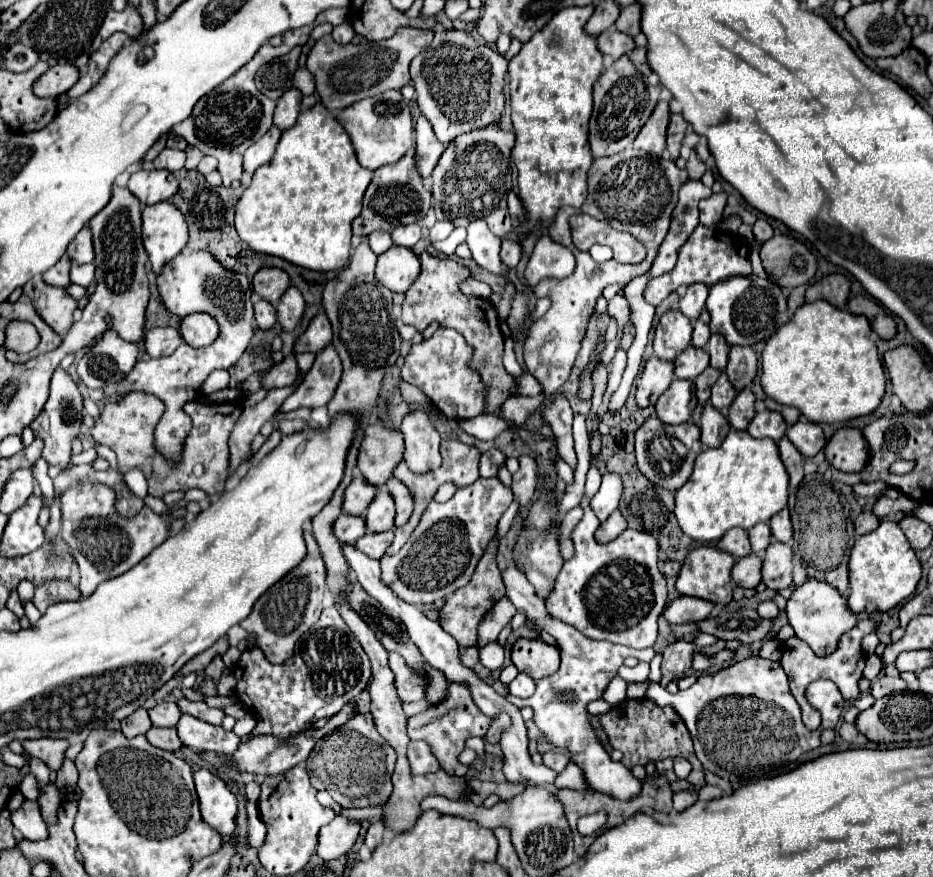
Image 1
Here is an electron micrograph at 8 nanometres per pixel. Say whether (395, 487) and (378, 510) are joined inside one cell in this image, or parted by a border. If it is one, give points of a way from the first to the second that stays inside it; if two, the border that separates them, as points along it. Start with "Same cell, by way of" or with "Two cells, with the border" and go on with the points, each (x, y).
Two cells, with the border (385, 487), (386, 490), (390, 492), (395, 502), (395, 527)

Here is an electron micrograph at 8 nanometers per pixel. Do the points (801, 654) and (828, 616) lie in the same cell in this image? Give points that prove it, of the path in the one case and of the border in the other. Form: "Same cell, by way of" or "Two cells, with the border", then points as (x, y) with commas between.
Two cells, with the border (796, 636), (803, 640), (816, 656), (827, 656), (836, 650), (840, 638), (856, 625), (857, 620)

